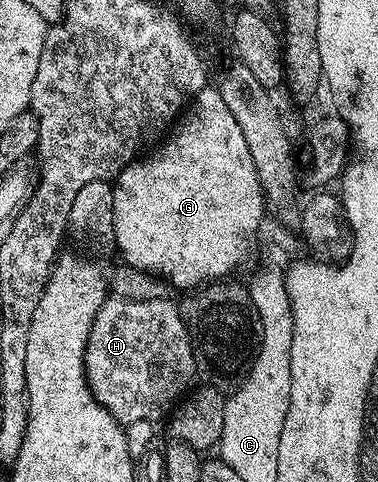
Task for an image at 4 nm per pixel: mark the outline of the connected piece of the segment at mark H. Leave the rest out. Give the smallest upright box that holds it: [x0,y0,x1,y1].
[83,297,198,426]

